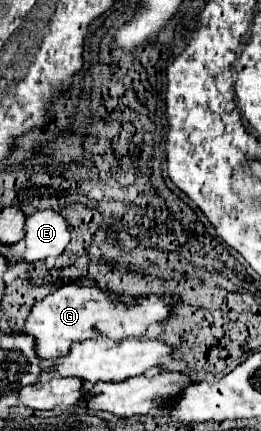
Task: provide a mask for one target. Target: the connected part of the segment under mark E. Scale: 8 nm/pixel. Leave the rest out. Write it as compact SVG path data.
M56 210L34 212L26 222L24 260L38 262L48 256L58 256L70 242L70 224Z

